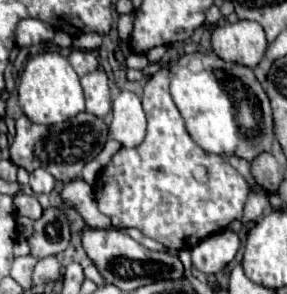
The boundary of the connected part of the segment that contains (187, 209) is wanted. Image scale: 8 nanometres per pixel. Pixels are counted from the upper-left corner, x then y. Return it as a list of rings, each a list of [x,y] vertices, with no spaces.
[[[162,68],[148,78],[148,84],[142,92],[142,108],[148,118],[148,132],[144,142],[136,148],[120,148],[120,152],[114,154],[94,186],[94,196],[100,212],[106,214],[114,226],[138,228],[144,236],[164,244],[168,250],[192,248],[200,240],[224,230],[230,222],[240,220],[244,202],[250,194],[250,186],[228,164],[226,158],[208,154],[192,142],[184,128],[184,120],[168,92],[168,70]]]

